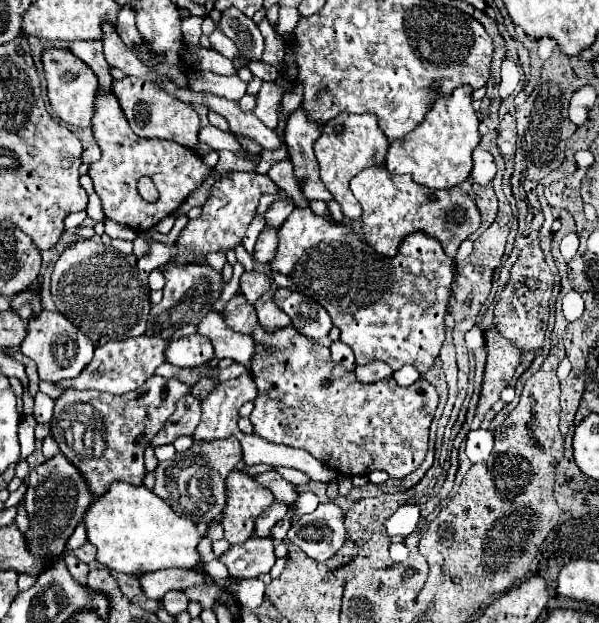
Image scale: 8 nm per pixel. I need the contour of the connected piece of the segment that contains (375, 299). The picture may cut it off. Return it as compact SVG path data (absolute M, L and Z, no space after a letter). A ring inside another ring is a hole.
M295 207L279 229L279 249L269 267L271 277L279 287L285 287L289 291L301 291L303 295L313 297L319 305L327 309L333 325L341 329L341 341L353 349L359 365L385 361L391 369L401 369L409 363L419 373L425 373L433 367L433 361L439 355L445 339L443 317L447 313L451 283L455 279L453 259L445 255L441 245L437 245L437 239L423 233L413 233L411 237L405 237L399 253L389 259L371 251L367 243L361 243L351 227L329 223L327 219L315 215L311 209ZM395 285L399 293L405 295L405 303L391 305L389 301L385 301L385 297L389 299L389 291Z

